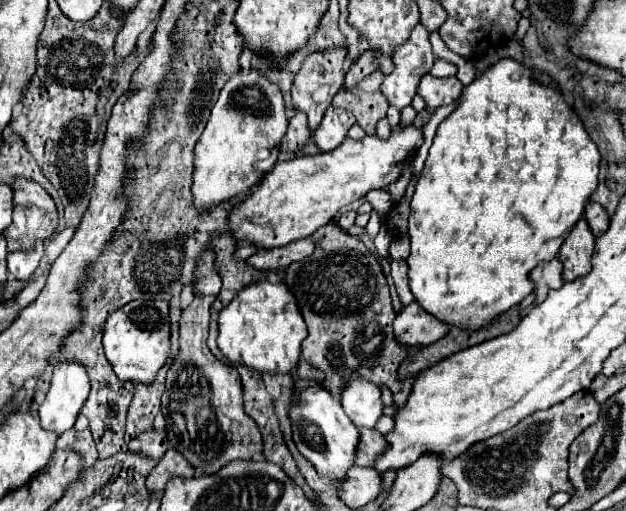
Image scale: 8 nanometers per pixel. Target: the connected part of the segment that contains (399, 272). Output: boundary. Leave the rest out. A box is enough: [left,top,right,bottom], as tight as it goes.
[392,261,414,305]

